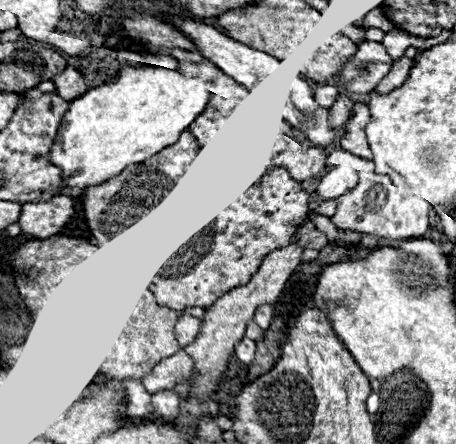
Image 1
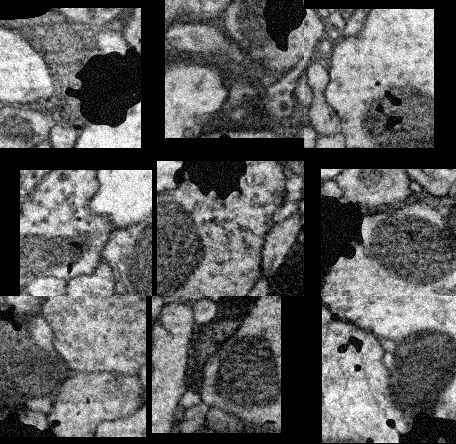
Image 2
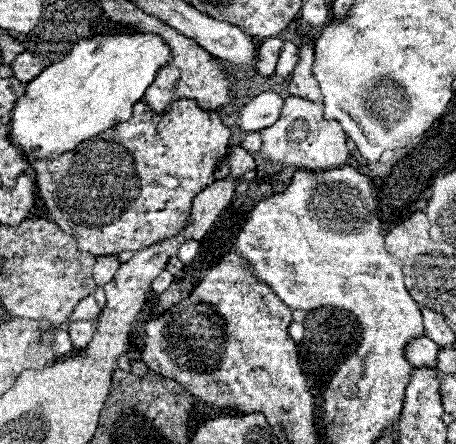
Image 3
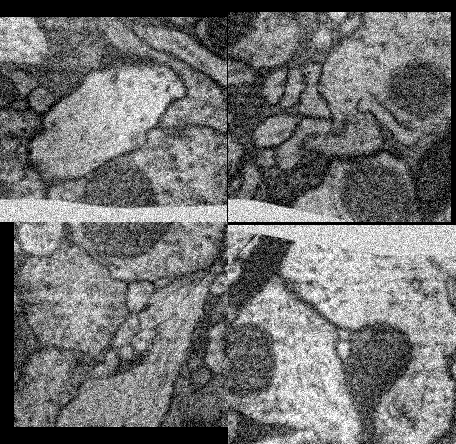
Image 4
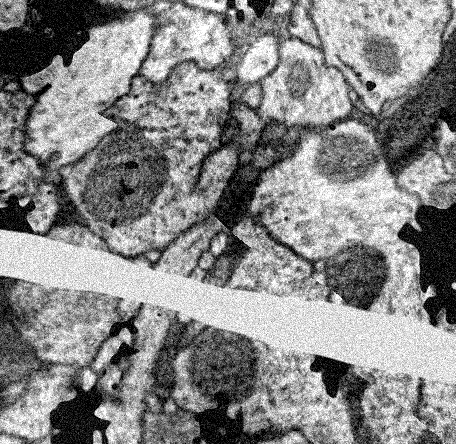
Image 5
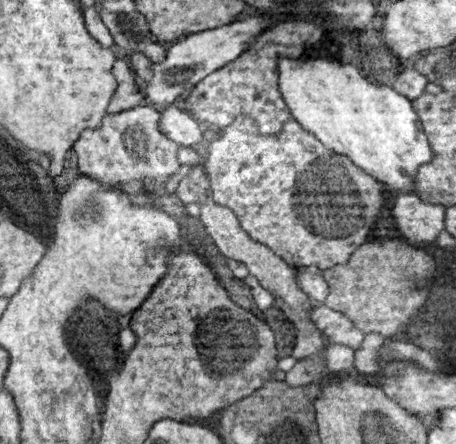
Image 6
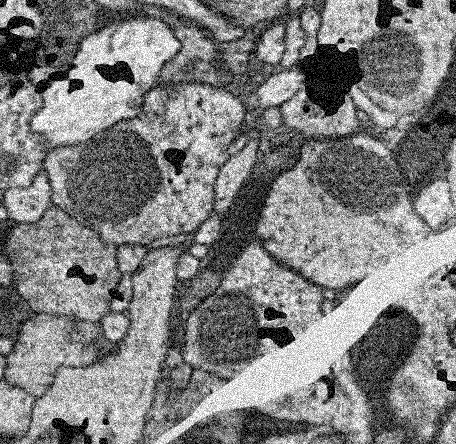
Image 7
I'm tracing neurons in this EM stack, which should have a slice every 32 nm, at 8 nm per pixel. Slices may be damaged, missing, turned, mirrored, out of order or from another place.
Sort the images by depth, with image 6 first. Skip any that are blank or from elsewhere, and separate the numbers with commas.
6, 1, 5, 3, 4, 7, 2

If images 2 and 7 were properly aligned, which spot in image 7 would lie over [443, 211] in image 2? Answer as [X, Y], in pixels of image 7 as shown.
[391, 144]

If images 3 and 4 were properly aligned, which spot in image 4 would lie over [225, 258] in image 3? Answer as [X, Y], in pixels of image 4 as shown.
[269, 280]

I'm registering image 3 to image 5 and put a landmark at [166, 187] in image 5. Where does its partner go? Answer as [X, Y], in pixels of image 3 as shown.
[137, 202]

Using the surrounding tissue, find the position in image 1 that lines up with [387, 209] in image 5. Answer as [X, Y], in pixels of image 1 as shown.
[444, 345]

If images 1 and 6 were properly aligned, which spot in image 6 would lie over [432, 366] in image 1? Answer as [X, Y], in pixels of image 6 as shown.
[65, 301]

